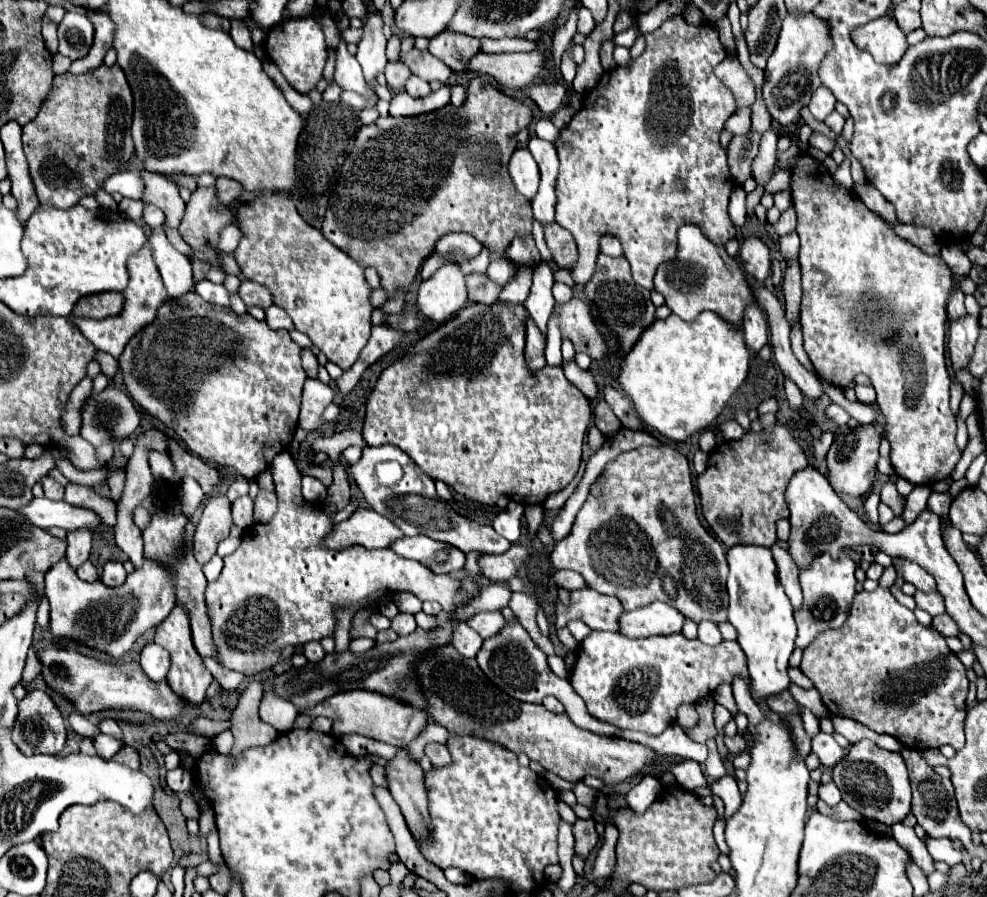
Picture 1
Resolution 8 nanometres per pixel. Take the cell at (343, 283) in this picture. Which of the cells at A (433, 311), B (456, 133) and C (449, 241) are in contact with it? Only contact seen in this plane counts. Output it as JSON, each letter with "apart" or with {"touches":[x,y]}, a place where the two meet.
{"A":"apart","B":{"touches":[341,249]},"C":"apart"}

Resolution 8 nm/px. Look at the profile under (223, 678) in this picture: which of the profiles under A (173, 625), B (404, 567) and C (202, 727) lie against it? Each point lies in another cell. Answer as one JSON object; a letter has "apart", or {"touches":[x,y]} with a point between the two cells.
{"A":{"touches":[208,670]},"B":{"touches":[234,670]},"C":"apart"}

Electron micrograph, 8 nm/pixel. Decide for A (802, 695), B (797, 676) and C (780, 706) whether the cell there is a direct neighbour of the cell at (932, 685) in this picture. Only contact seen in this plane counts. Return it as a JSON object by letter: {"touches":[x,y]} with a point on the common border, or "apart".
{"A":{"touches":[822,700]},"B":{"touches":[806,676]},"C":"apart"}

